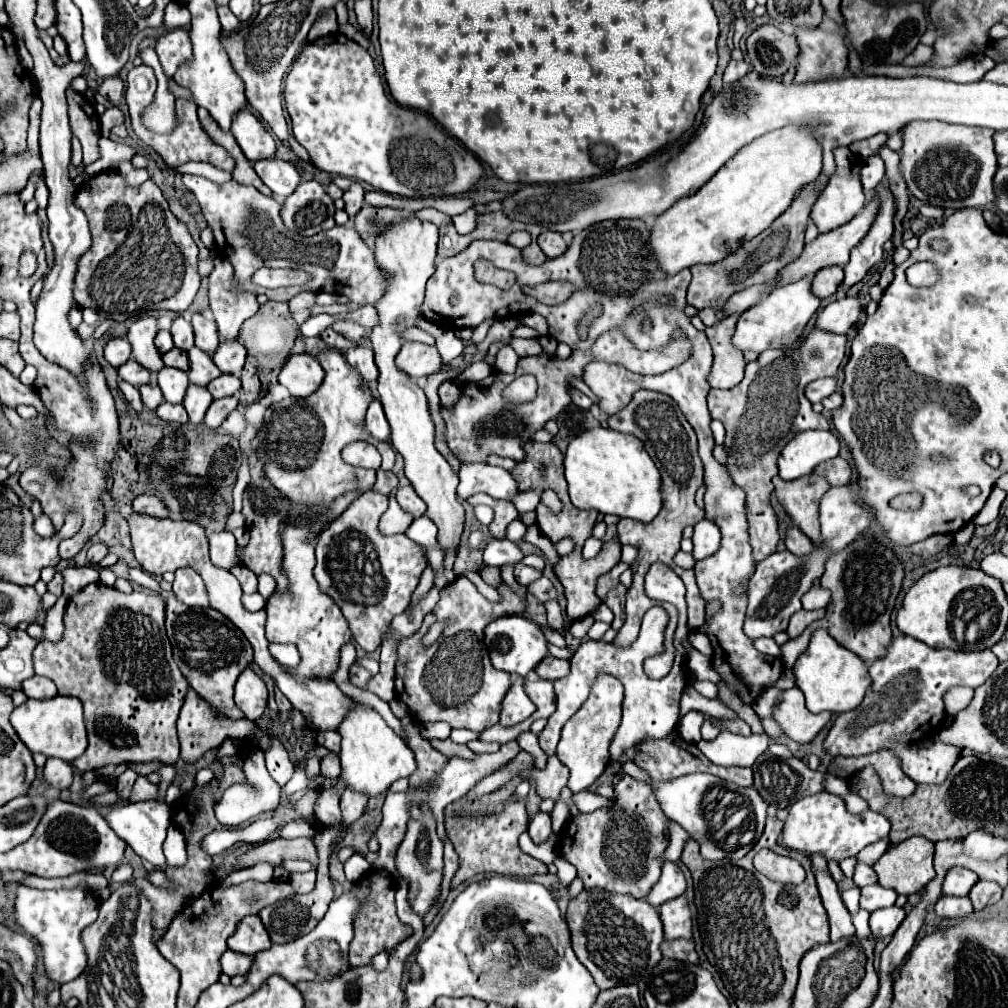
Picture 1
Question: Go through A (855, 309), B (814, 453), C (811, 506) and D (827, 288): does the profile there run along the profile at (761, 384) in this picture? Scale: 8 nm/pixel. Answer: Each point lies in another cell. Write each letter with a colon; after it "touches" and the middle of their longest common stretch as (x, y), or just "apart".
A: touches (829, 330)
B: touches (781, 451)
C: touches (772, 482)
D: apart

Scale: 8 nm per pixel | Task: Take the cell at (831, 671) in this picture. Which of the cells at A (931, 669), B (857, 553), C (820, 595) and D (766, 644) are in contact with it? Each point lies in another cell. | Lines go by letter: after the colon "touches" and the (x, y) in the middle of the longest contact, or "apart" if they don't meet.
A: touches (871, 680)
B: touches (835, 640)
C: apart
D: apart

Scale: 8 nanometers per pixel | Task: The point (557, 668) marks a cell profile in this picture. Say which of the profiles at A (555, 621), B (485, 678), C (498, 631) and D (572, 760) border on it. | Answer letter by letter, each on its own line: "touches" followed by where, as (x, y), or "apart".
A: apart
B: apart
C: touches (541, 662)
D: apart

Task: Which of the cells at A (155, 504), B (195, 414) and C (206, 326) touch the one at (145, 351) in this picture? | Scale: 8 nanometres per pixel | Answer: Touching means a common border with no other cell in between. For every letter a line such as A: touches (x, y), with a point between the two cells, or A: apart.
A: apart
B: apart
C: apart

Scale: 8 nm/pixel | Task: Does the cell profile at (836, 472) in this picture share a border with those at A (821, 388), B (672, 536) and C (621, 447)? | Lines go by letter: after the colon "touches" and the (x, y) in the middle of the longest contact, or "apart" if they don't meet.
A: apart
B: apart
C: apart

